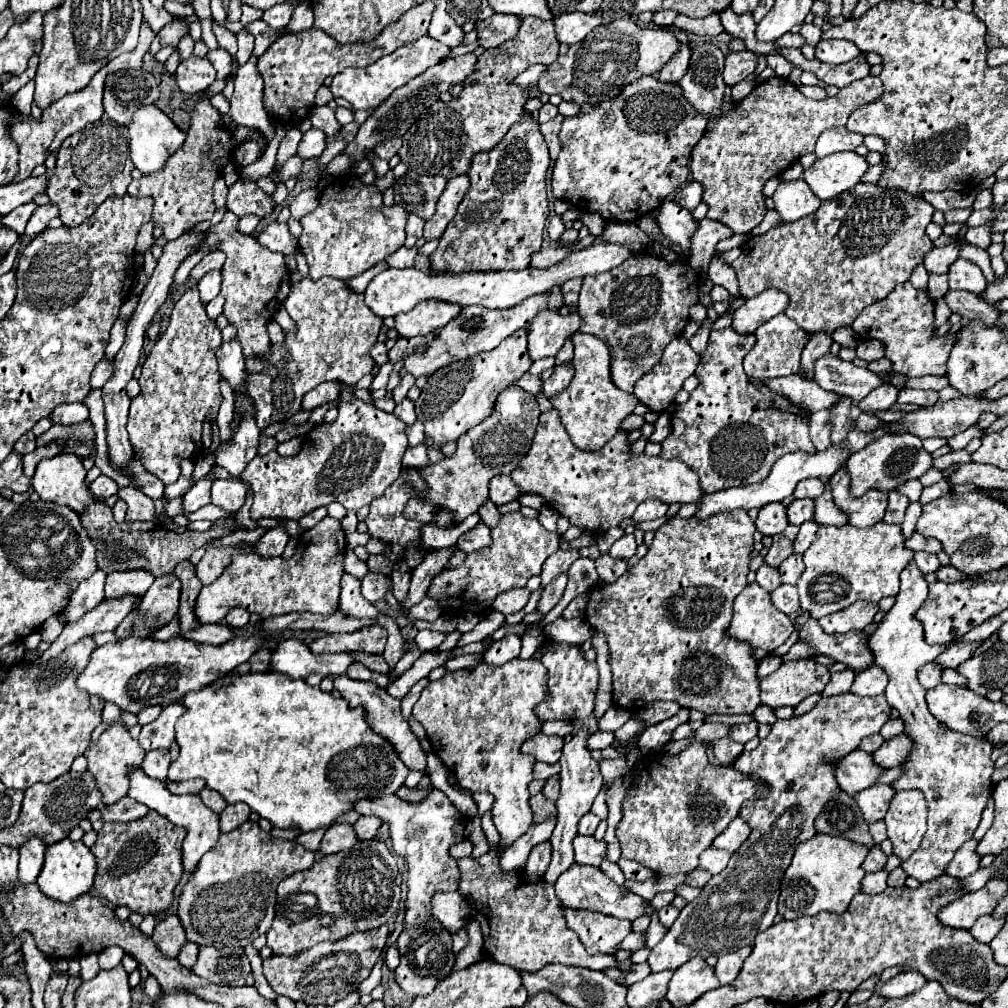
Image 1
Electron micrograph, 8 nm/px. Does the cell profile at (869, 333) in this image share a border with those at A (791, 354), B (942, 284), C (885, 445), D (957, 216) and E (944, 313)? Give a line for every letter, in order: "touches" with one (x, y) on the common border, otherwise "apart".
A: apart
B: touches (930, 296)
C: apart
D: apart
E: touches (934, 314)

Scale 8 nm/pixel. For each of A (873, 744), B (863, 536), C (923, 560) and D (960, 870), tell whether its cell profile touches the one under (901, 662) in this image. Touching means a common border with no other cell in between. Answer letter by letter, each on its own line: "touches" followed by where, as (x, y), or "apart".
A: apart
B: touches (899, 576)
C: touches (918, 567)
D: touches (955, 853)

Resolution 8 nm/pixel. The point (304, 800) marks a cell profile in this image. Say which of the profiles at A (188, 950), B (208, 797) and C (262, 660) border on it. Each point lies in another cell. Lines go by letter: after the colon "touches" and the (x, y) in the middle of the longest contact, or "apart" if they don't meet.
A: apart
B: touches (217, 793)
C: touches (260, 671)

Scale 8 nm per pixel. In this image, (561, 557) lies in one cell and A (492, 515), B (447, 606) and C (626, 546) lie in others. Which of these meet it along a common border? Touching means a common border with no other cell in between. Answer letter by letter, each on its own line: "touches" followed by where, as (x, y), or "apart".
A: apart
B: touches (546, 559)
C: apart

